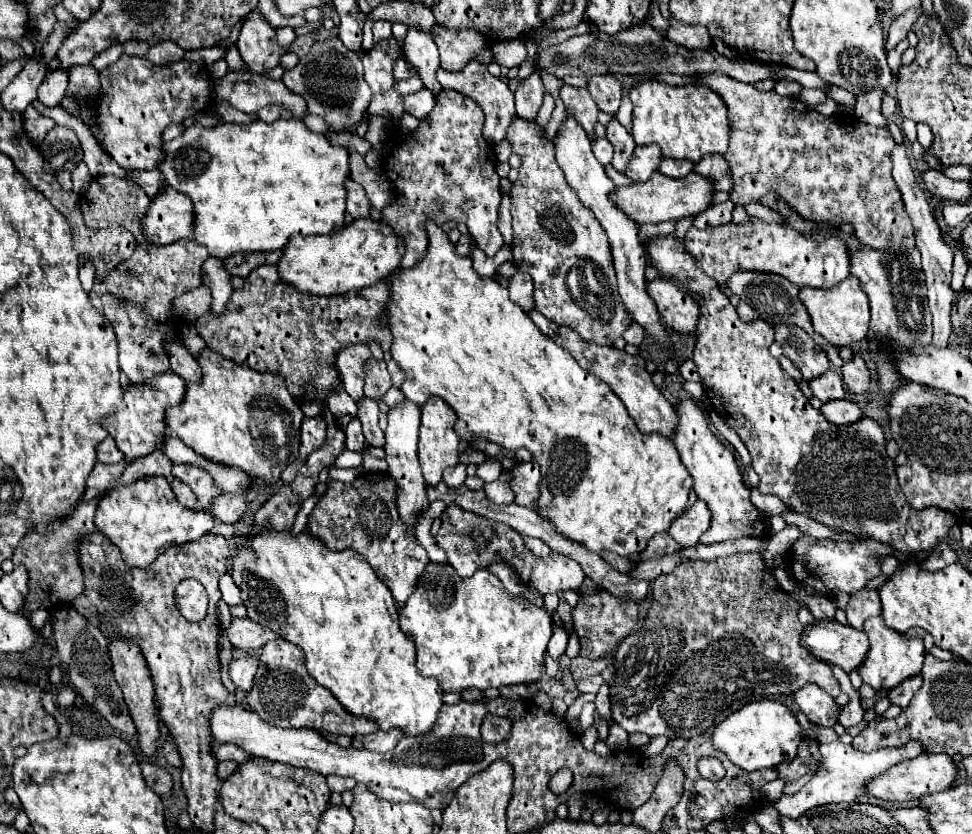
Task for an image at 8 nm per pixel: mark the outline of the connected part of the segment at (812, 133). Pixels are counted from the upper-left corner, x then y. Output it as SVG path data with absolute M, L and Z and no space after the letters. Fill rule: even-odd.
M707 73L697 81L697 85L711 87L729 107L731 141L725 159L733 175L733 203L747 205L751 201L759 201L761 195L775 189L807 221L829 225L851 223L855 227L855 237L865 241L871 249L885 249L891 245L915 247L911 221L905 213L901 193L891 177L891 149L895 147L895 141L887 129L861 123L845 113L825 117L813 107L809 109L809 105L799 99L781 97L775 91L759 91L753 85L739 83L723 73Z

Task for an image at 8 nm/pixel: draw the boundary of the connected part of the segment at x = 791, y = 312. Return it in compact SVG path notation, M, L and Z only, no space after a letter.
M739 271L735 275L729 277L729 281L725 283L731 293L739 295L741 301L749 303L759 319L767 321L767 323L787 323L787 325L797 325L797 327L803 327L807 329L809 335L813 335L813 327L811 327L811 319L803 307L803 303L799 301L799 289L789 283L787 279L783 277L777 277L777 275L771 275L771 273L755 273L755 271Z

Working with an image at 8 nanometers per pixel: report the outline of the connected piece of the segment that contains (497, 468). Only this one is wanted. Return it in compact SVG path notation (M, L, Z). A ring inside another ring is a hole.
M487 461L487 463L481 463L479 465L479 469L477 469L477 477L479 479L483 479L485 483L491 483L491 481L495 481L499 475L501 475L501 463L499 461Z

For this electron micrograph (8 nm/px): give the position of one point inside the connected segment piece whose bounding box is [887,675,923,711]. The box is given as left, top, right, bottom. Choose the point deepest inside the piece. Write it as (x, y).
(903, 693)

